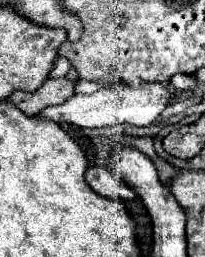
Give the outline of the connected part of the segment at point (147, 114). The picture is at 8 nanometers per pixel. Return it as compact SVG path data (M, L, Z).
M150 84L150 86L122 86L122 88L102 88L90 96L78 94L68 98L62 104L48 106L42 112L38 112L40 118L52 120L56 124L72 124L78 128L102 128L102 126L114 126L114 124L134 124L134 126L150 126L158 114L168 106L168 98L172 96L174 88L164 84Z

